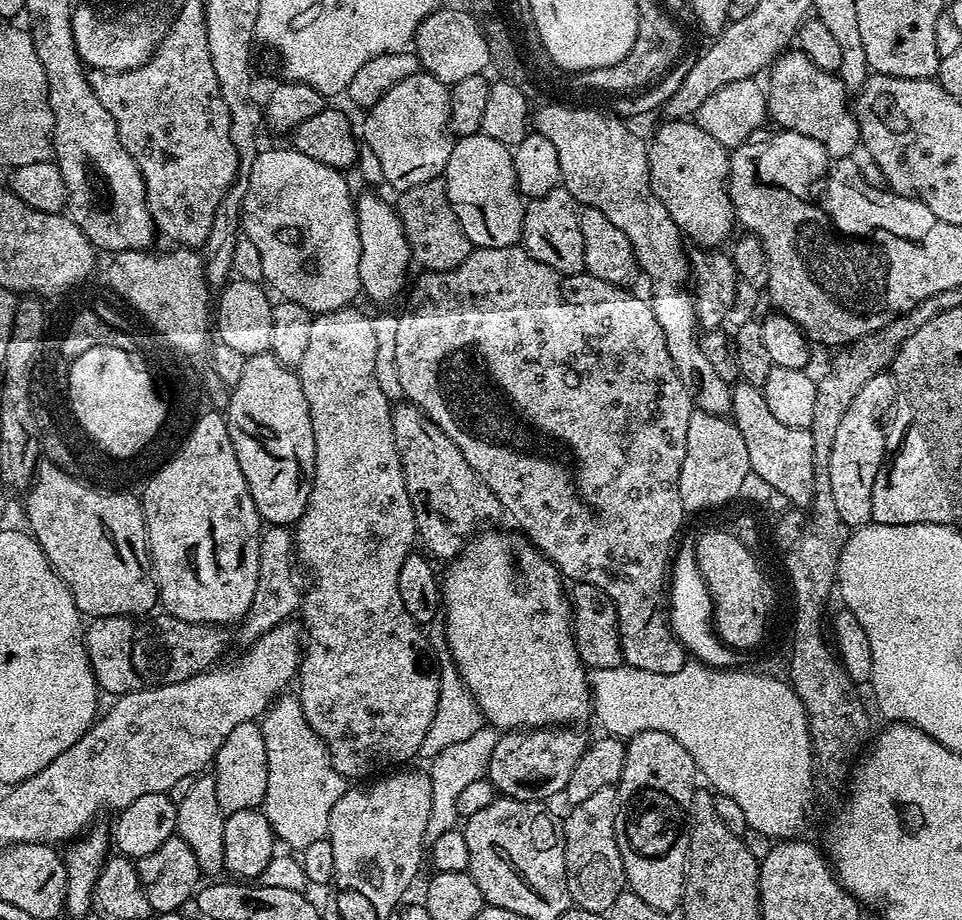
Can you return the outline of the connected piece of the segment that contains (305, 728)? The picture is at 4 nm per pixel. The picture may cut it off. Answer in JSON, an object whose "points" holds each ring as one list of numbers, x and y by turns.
{"points":[[281,695,273,703,260,724,268,759,262,811,277,841,285,840,295,850,302,850,310,842,327,837,331,810,346,791,346,781,332,765,328,747,314,734,310,722,306,722,299,699,288,695]]}

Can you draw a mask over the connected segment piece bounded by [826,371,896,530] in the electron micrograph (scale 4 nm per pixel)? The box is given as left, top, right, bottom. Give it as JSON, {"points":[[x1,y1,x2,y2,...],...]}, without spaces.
{"points":[[891,371,879,372,854,394,854,402,850,402,846,414,842,414,826,471,834,506,838,506,838,514,842,514,842,522,846,522,849,529,855,530,871,521,874,478,878,478,878,470,883,468,886,459,886,428,883,423,880,425,880,419,895,403,896,382]]}

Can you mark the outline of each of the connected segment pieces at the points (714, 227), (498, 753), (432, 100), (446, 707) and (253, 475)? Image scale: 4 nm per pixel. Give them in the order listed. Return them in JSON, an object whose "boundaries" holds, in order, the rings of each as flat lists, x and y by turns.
{"boundaries":[[[665,119,663,123,648,144,648,173,654,194,687,239,689,236,696,246,708,250,719,249,720,243,733,235,732,224,737,223,728,194,729,149,691,119]],[[552,726,531,730,504,730,499,733,486,778,501,797,509,800,538,800,548,802,551,796,559,797,574,774,574,766,582,758,590,743,590,736,580,726]],[[423,70,416,72,410,78,402,78,398,86,386,90,378,102,367,109,364,120,363,143,374,150,375,157,378,158,379,165,382,166,384,175,383,183,392,188,396,188,397,193,410,190,422,182,439,180,443,177,446,166,450,162,454,137,450,130,450,88,443,84,438,78,434,78,430,73]],[[443,609,439,610,434,618,431,619,431,622,426,625,424,633,429,651,431,653,432,651,434,652,438,664,436,677,439,686,439,700,435,716,431,720,430,730,427,731,426,738,422,740,422,746,419,747,417,757,431,760,442,752,444,748,470,738,486,724,486,721,475,698,470,694,469,688,465,686,465,682,457,668,457,663,454,662,453,654,448,644,447,620]],[[271,351,247,357,242,374,227,393,226,410,230,442,242,466,250,498,254,498,254,506,261,521,269,525,295,525,308,509,308,499,312,493,312,473,316,471,314,430,299,375,291,367,281,364]]]}

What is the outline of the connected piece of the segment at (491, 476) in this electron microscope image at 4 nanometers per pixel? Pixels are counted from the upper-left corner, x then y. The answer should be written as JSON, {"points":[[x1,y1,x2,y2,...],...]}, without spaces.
{"points":[[513,246,511,248,473,247,472,253,470,253,457,268,451,268,445,272,425,271,420,275,424,276,418,277,416,285,413,286,412,293,408,296,408,309,401,314,400,321,396,324,396,337,392,340,392,356,396,359,396,380,400,383,401,390,408,395,405,397,407,397,411,403,415,404,417,408,422,409,424,415,427,416,429,420,433,420,436,425,452,439,454,446,458,446,458,450,466,458,468,465,475,470,476,475,480,477,480,481,496,495,501,509,503,509,507,515,509,512,509,514,512,515,513,522,532,539,529,540,531,547,539,550,542,555,548,560,551,560,552,565,560,571,561,577,567,578,569,581,577,584,593,584,594,586,598,586,598,590,602,590,612,599,616,607,616,613,618,614,620,645,622,646,622,654,624,655,624,664,629,668,650,670,653,676,676,676,678,670,682,670,686,666,686,660,684,660,684,658,686,659,686,651,683,645,680,644,680,640,672,632,672,626,669,620,669,605,666,603,666,585,670,580,670,561,674,556,674,545,681,535,680,523,686,519,686,513,682,506,682,498,678,490,678,482,680,481,682,458,686,458,686,429,690,426,690,418,694,411,694,401,692,395,686,390,682,378,678,378,678,374,674,370,674,362,666,350,666,338,662,334,662,326,658,326,658,318,654,318,654,310,652,309,651,303,649,303,645,297,643,300,642,297,635,296,634,293,628,292,632,290,629,290,627,287,619,284,611,284,610,282,602,282,598,278,587,274,563,276,560,272,550,270,550,266,546,266,542,262,538,262,534,259,523,246]]}

